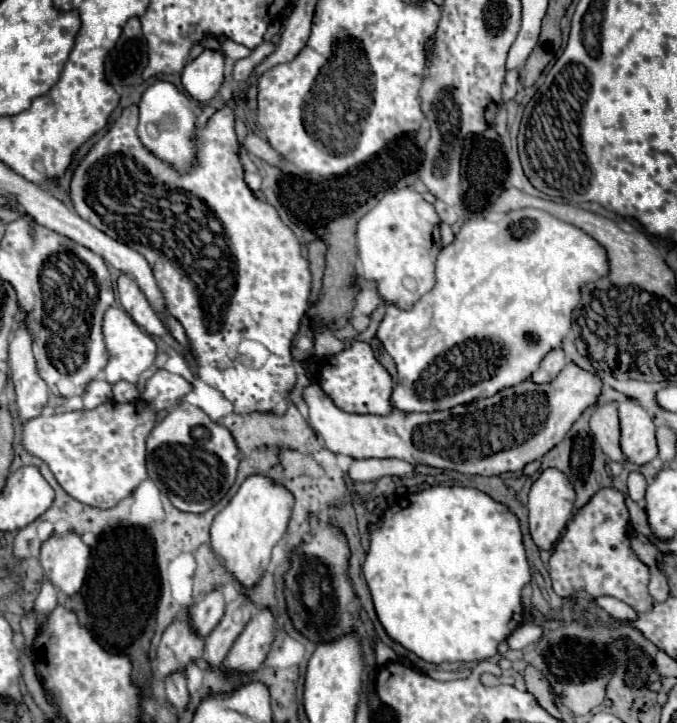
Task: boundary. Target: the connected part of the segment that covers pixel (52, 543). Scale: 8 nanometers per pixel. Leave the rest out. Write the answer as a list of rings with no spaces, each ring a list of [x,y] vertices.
[[[75,532],[51,536],[43,542],[39,560],[49,582],[65,596],[75,596],[89,568],[89,546]]]

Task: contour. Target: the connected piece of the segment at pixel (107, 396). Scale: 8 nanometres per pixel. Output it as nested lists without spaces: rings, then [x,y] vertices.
[[[95,380],[89,384],[85,396],[83,396],[83,402],[85,402],[85,408],[97,408],[105,402],[111,402],[113,400],[113,392],[111,392],[111,384],[105,382],[105,380]]]

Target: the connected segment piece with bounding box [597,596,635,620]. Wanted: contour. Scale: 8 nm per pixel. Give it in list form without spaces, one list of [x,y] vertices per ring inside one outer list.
[[[601,596],[601,598],[597,600],[597,604],[599,604],[603,610],[607,610],[611,616],[615,616],[617,620],[627,620],[629,614],[635,614],[635,610],[633,610],[631,606],[627,606],[625,602],[621,602],[621,600],[617,600],[617,598],[611,598],[611,596]]]

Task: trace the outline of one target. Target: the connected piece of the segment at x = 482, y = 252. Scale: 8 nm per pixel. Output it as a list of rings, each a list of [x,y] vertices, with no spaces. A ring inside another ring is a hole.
[[[523,208],[523,210],[513,210],[507,212],[501,220],[469,220],[461,226],[459,234],[455,240],[445,246],[435,262],[435,288],[423,294],[409,310],[403,310],[395,304],[387,304],[385,316],[379,324],[379,342],[387,350],[387,354],[395,360],[397,364],[397,386],[393,388],[393,408],[399,408],[403,412],[435,412],[435,410],[449,410],[457,404],[469,404],[479,398],[489,398],[497,394],[503,388],[511,388],[521,384],[525,378],[529,378],[537,368],[543,356],[561,346],[563,336],[571,330],[571,312],[575,310],[579,298],[581,298],[581,286],[587,282],[593,282],[601,276],[607,276],[609,266],[607,266],[607,256],[605,250],[597,240],[593,240],[589,234],[585,234],[581,228],[567,224],[559,218],[553,218],[551,214],[535,208]]]

